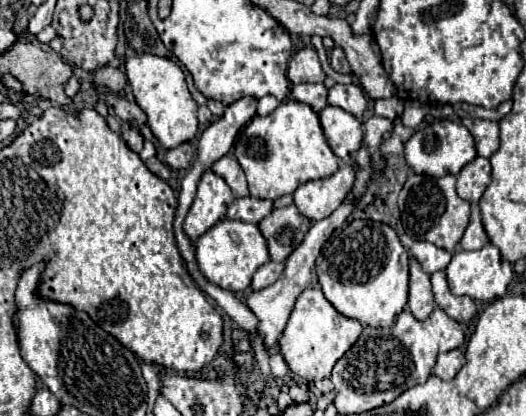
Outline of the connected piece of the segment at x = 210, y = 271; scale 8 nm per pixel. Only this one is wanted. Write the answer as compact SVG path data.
M223 219L213 229L203 233L195 243L195 263L201 271L201 275L227 291L245 291L251 285L253 273L269 261L269 251L267 251L267 241L261 235L259 227L253 223L243 223L243 221L231 221Z

